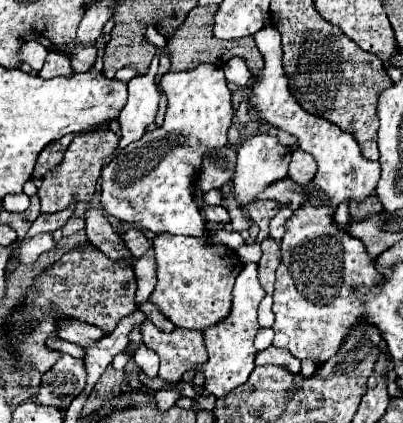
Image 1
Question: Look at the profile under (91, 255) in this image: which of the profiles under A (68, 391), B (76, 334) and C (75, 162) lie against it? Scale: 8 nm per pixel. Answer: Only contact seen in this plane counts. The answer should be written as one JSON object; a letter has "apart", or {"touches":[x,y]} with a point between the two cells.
{"A":{"touches":[53,365]},"B":{"touches":[85,322]},"C":"apart"}

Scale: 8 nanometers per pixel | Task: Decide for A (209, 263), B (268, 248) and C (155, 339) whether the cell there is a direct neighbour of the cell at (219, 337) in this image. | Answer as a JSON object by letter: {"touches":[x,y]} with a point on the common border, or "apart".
{"A":{"touches":[231,301]},"B":{"touches":[259,280]},"C":{"touches":[205,361]}}

